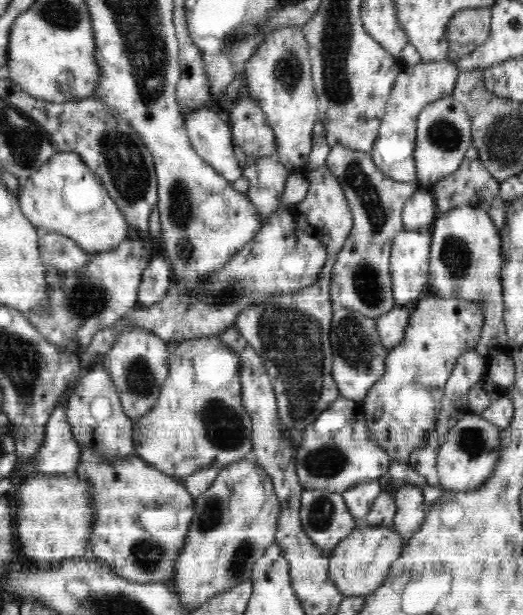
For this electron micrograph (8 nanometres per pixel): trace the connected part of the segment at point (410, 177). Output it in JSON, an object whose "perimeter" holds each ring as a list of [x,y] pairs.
{"perimeter":[[[448,59],[435,62],[422,61],[412,66],[401,64],[401,72],[386,103],[386,113],[380,125],[379,137],[371,151],[374,164],[388,178],[401,183],[417,182],[417,168],[415,168],[414,160],[416,119],[428,103],[451,95],[459,73],[457,64]]]}

